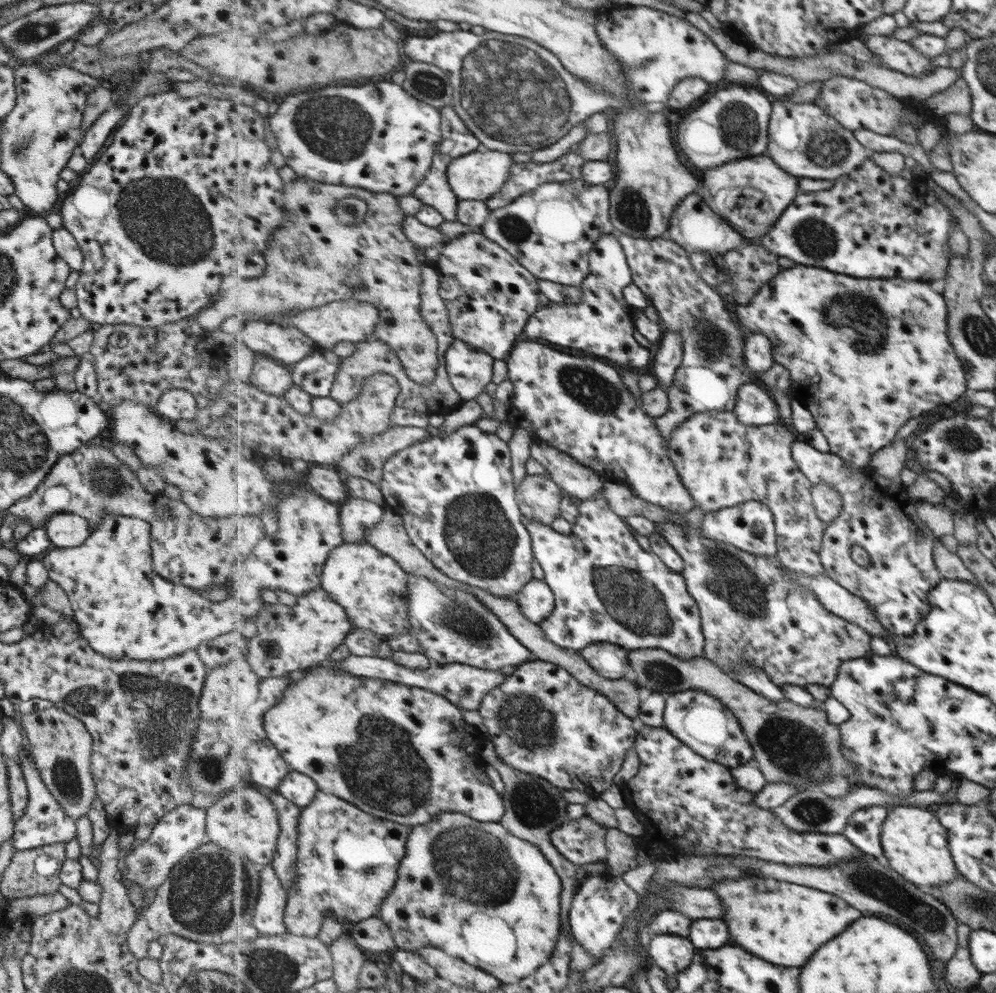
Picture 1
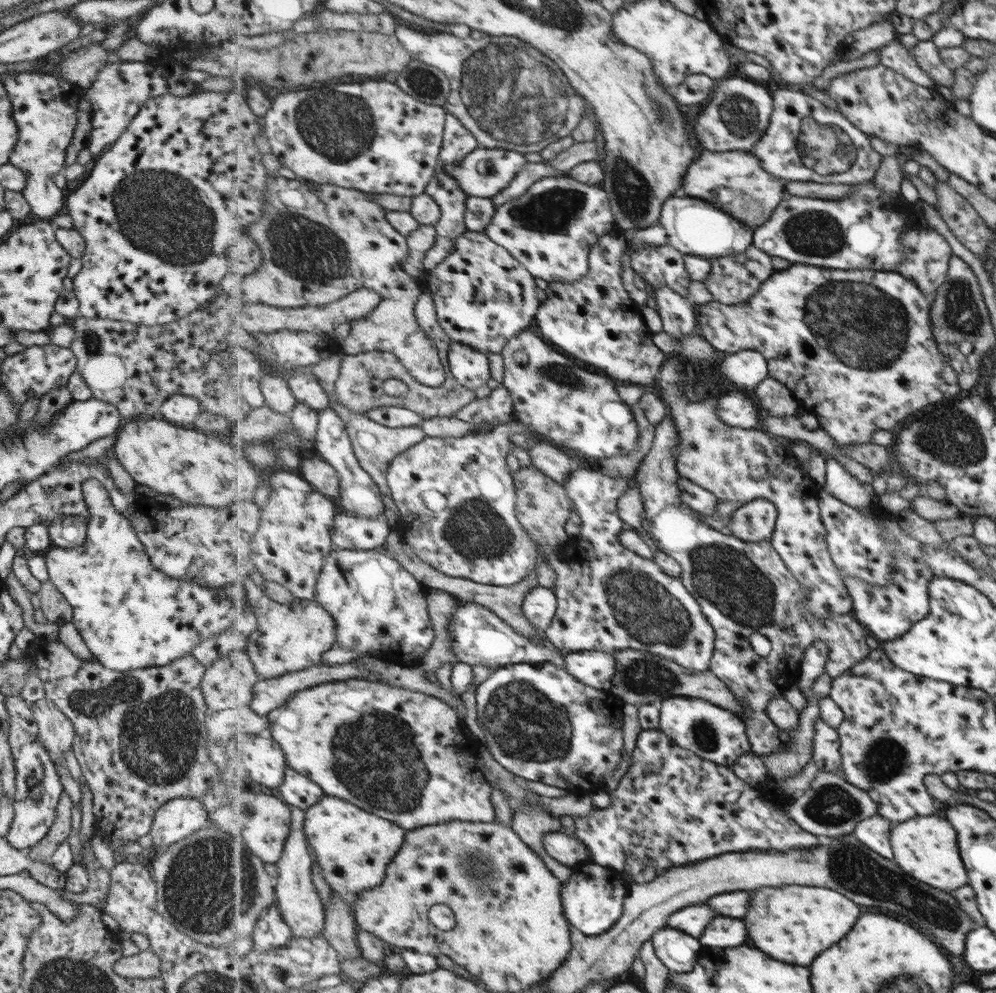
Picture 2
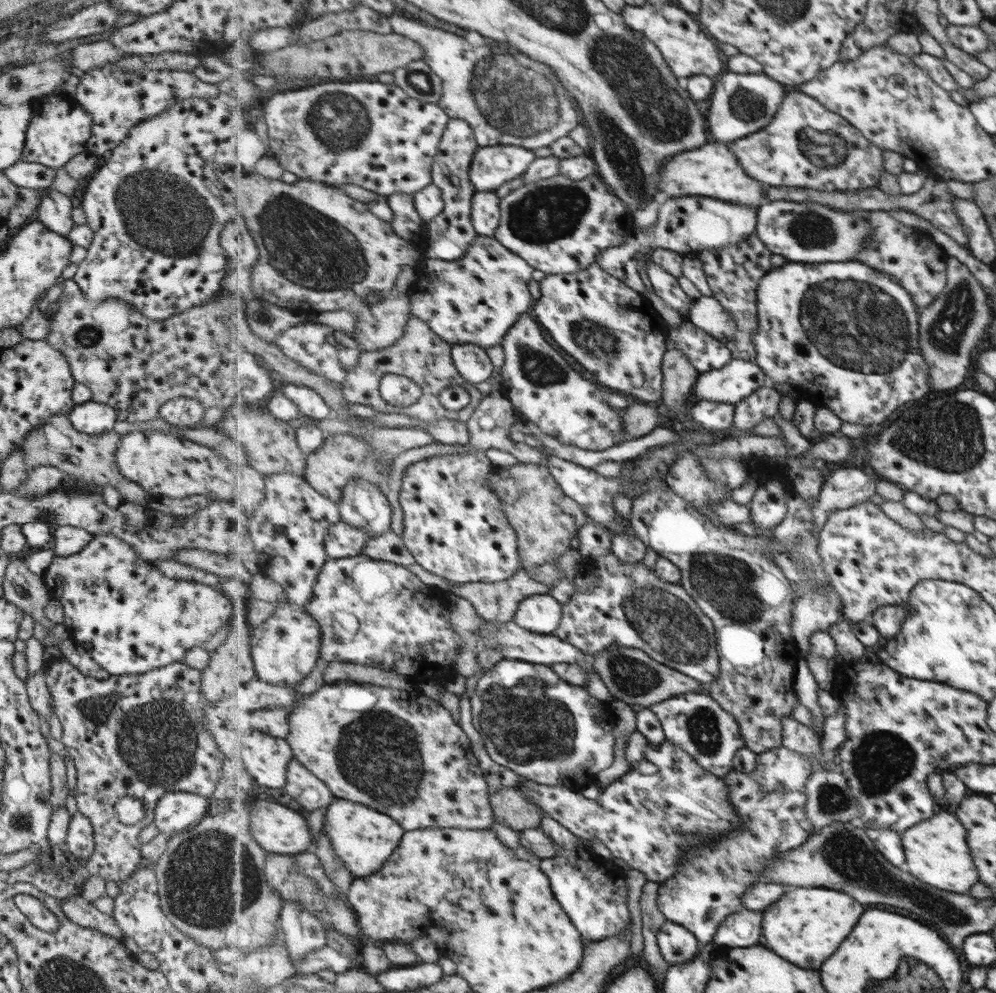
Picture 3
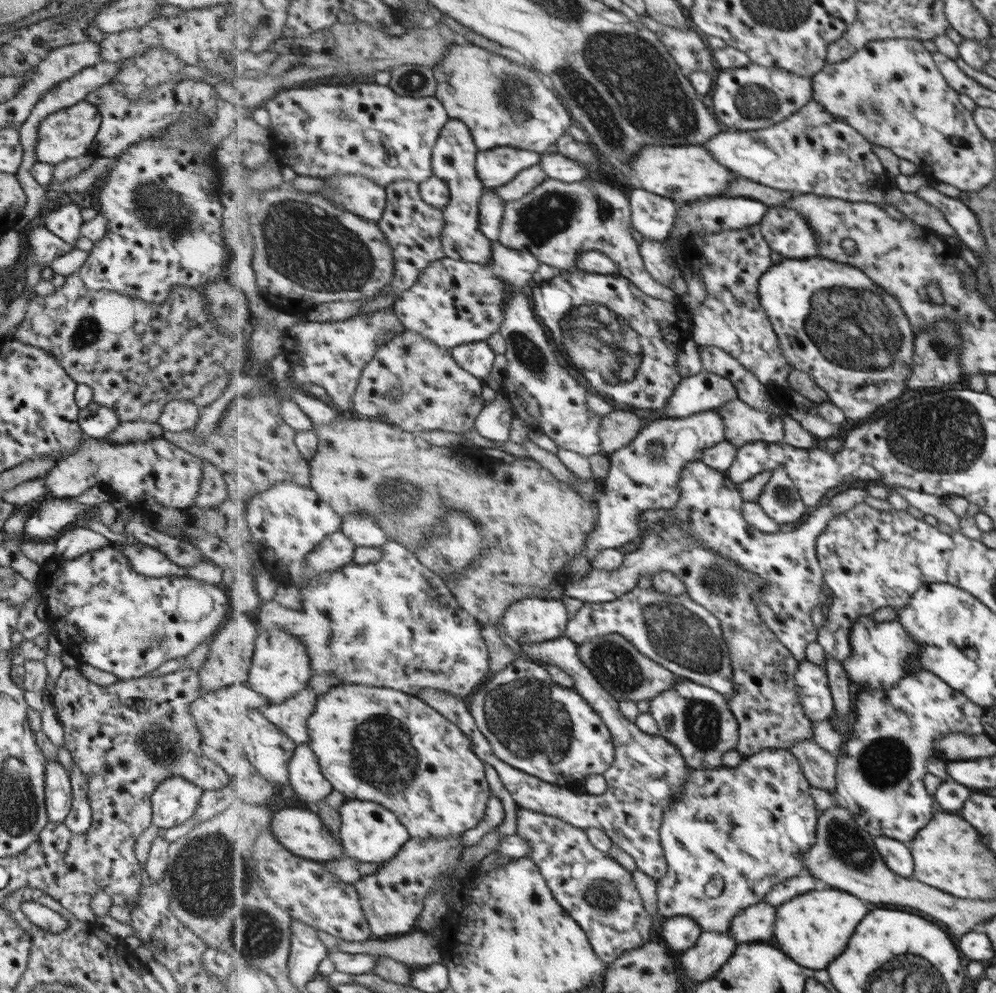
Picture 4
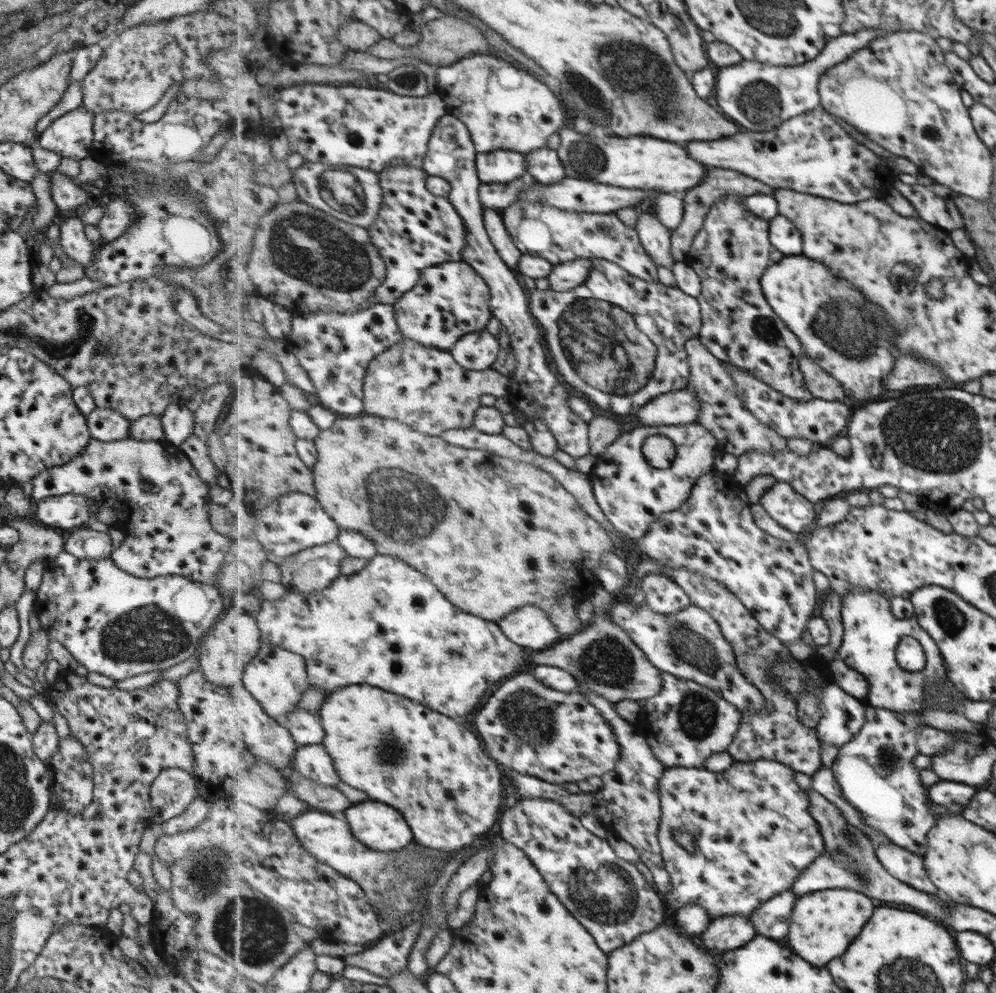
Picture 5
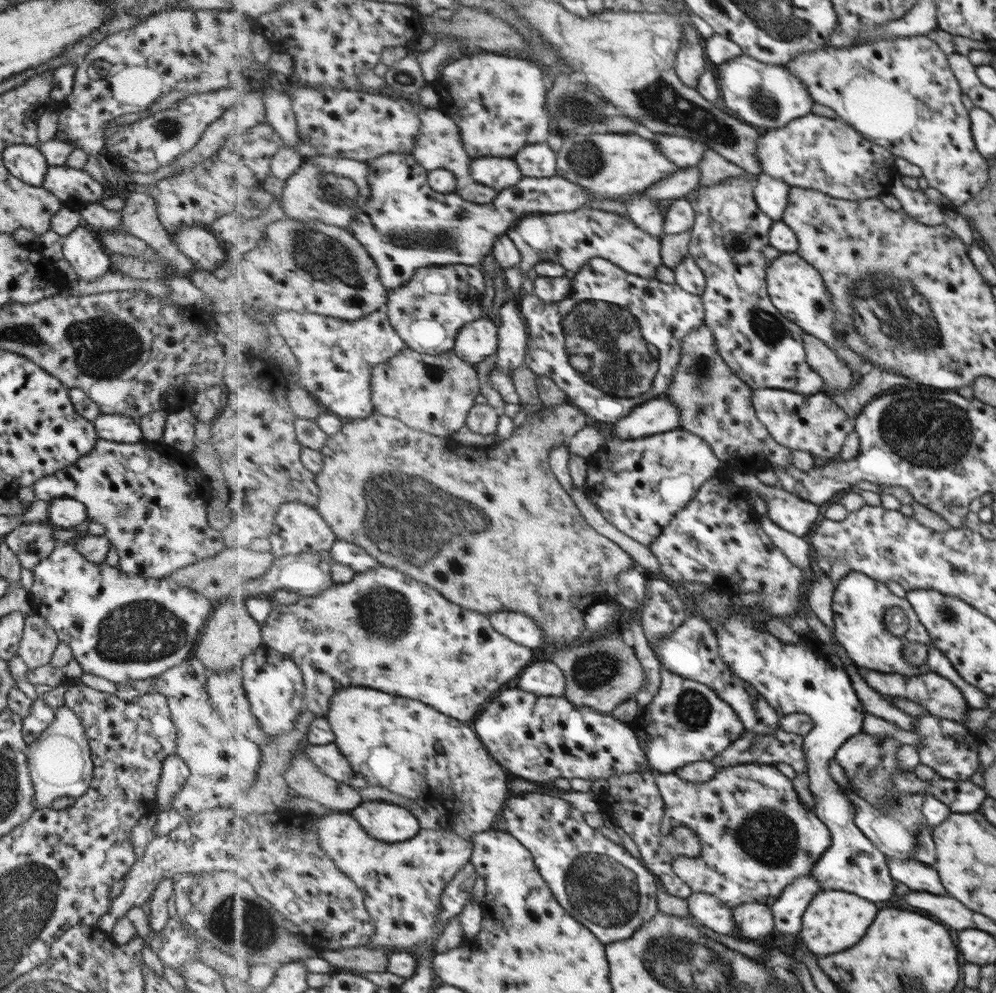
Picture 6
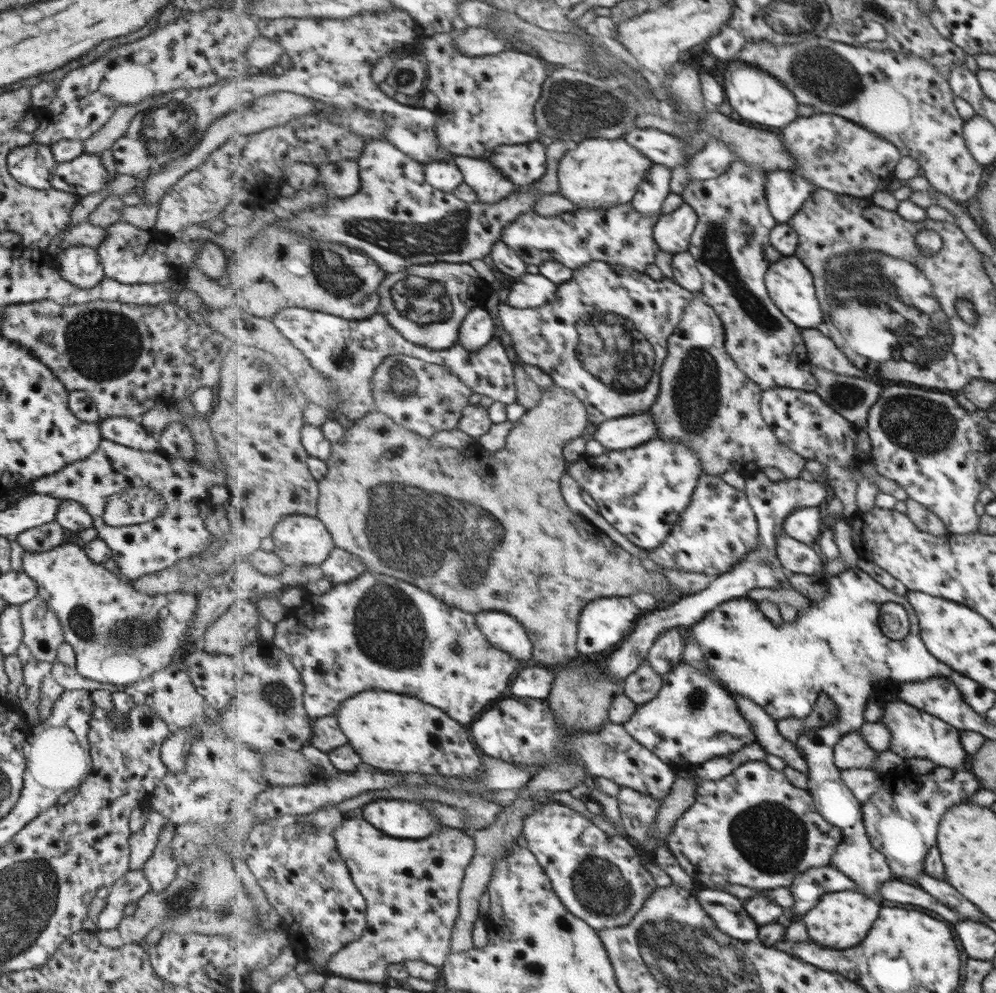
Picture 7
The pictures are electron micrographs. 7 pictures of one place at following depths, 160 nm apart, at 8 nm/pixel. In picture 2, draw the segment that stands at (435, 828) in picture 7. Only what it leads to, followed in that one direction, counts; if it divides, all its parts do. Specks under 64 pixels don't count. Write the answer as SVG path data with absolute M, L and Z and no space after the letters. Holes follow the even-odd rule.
M326 795L306 811L305 836L313 860L321 866L325 880L333 892L339 893L354 913L361 891L379 886L387 878L389 864L404 847L408 830L373 816L355 804Z

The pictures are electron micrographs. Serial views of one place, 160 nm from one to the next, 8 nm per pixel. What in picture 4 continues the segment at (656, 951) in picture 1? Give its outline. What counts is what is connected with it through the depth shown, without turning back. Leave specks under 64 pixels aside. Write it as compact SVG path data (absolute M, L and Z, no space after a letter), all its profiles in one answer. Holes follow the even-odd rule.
M688 916L671 917L663 924L660 934L663 942L676 954L688 951L699 941L702 926Z

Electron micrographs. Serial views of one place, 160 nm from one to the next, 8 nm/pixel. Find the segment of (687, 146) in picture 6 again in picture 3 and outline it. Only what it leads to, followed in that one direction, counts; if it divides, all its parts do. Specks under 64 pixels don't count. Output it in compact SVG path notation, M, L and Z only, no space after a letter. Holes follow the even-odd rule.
M797 88L788 92L784 103L779 107L779 112L764 130L750 134L737 142L733 141L727 146L733 148L745 172L767 184L768 187L801 186L801 188L815 188L823 192L865 190L877 188L884 174L883 170L886 170L883 168L884 149L873 144L873 141L850 124L846 118Z

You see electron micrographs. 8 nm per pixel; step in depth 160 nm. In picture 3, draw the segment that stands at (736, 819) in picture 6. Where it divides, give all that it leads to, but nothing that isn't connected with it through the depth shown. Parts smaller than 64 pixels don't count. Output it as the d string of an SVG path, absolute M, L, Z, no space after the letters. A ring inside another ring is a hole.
M783 746L759 753L756 769L752 773L733 770L724 776L729 797L743 824L729 838L717 840L713 844L706 844L691 851L683 860L681 868L677 868L676 875L660 885L658 907L669 921L691 930L701 944L713 943L720 924L724 923L728 916L743 908L746 892L760 882L767 865L780 854L796 850L807 843L810 839L809 835L813 834L813 822L808 818L806 808L808 807L808 780L812 778L814 771L814 763L808 756Z

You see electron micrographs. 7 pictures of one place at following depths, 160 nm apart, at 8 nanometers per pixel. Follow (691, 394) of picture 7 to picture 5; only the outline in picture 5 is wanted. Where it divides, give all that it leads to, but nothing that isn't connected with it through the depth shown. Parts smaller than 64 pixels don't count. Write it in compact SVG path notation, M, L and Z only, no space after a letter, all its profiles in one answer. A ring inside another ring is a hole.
M698 337L686 344L690 363L691 380L687 388L695 391L701 399L701 412L697 422L708 428L719 441L721 452L735 457L743 457L749 450L775 453L788 449L788 439L774 428L761 422L745 405L743 398L736 392L732 372L723 366Z

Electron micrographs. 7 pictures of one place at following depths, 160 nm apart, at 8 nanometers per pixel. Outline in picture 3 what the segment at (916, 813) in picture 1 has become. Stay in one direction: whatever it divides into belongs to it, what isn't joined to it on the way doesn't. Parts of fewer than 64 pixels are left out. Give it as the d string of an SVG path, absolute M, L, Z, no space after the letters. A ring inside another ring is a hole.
M939 811L933 816L917 824L915 828L910 827L901 836L901 846L905 854L905 866L907 872L913 872L917 880L941 888L943 891L957 894L967 894L980 877L977 876L977 869L973 866L972 853L967 844L967 830L960 823L957 817L947 812Z

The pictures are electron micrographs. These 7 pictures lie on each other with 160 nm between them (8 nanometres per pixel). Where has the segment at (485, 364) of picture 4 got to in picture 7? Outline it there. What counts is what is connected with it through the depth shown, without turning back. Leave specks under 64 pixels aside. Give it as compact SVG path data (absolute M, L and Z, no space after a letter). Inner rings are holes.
M475 307L471 309L461 326L458 344L467 348L469 352L479 352L493 340L493 336L495 322L491 314L486 308Z

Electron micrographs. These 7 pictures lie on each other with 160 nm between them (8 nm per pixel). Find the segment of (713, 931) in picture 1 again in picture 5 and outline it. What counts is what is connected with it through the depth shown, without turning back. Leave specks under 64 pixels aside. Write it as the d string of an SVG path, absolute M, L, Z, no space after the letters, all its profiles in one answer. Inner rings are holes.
M791 889L774 896L765 902L751 916L756 924L755 930L759 936L765 936L771 940L789 937L791 930L791 914L797 904L797 894Z

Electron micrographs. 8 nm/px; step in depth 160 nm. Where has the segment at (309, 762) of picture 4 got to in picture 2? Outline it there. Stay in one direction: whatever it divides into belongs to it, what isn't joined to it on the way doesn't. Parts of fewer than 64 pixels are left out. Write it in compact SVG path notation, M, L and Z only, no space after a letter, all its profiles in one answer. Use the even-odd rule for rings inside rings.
M288 767L284 783L277 789L276 793L288 805L305 811L326 796L326 792L319 784L308 776L299 774L291 767Z

